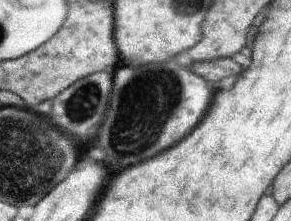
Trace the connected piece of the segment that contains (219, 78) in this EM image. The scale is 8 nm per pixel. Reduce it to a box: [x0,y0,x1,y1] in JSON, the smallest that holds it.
[188,58,243,91]

